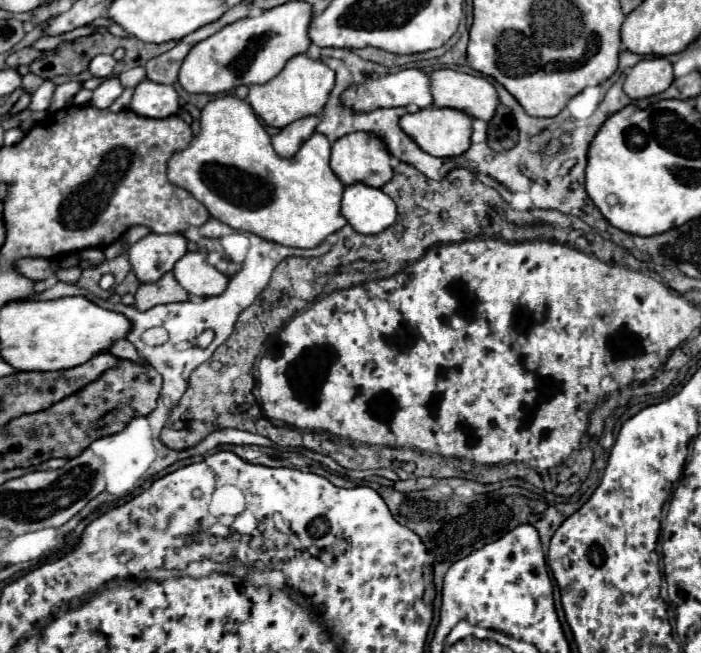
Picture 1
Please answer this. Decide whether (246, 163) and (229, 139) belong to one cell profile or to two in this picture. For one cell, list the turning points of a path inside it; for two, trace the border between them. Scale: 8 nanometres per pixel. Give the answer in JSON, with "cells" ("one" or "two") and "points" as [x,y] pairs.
{"cells":"one","points":[[240,150]]}

